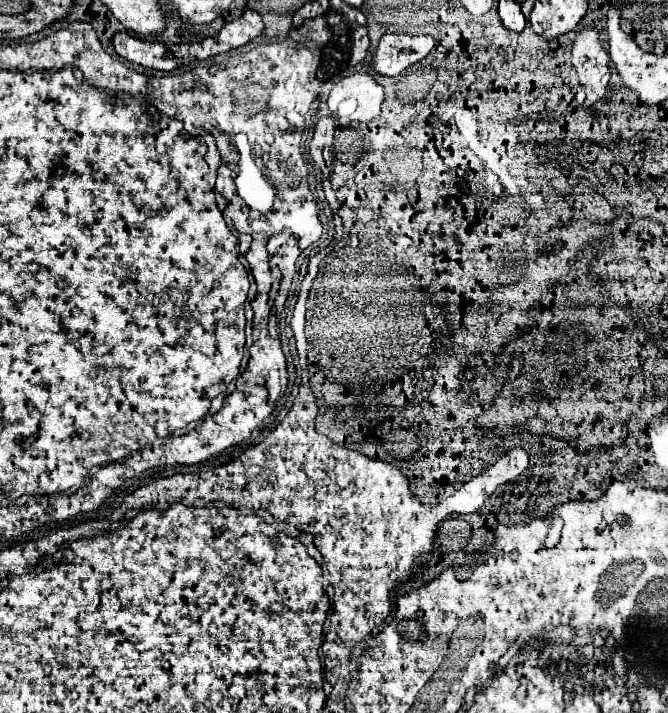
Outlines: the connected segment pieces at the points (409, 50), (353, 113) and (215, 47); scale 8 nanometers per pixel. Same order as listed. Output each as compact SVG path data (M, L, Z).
M384 34L372 58L372 68L384 76L398 76L404 68L428 56L434 46L432 36Z
M368 70L354 72L342 78L330 92L328 108L340 126L350 122L368 122L380 116L380 106L384 102L382 86L372 78Z
M244 8L242 16L236 18L236 20L226 22L224 28L218 34L208 36L202 42L186 44L186 52L188 52L186 62L206 60L210 56L234 50L234 48L250 42L258 34L262 34L262 30L264 30L264 24L262 24L260 14L250 10L250 8Z

